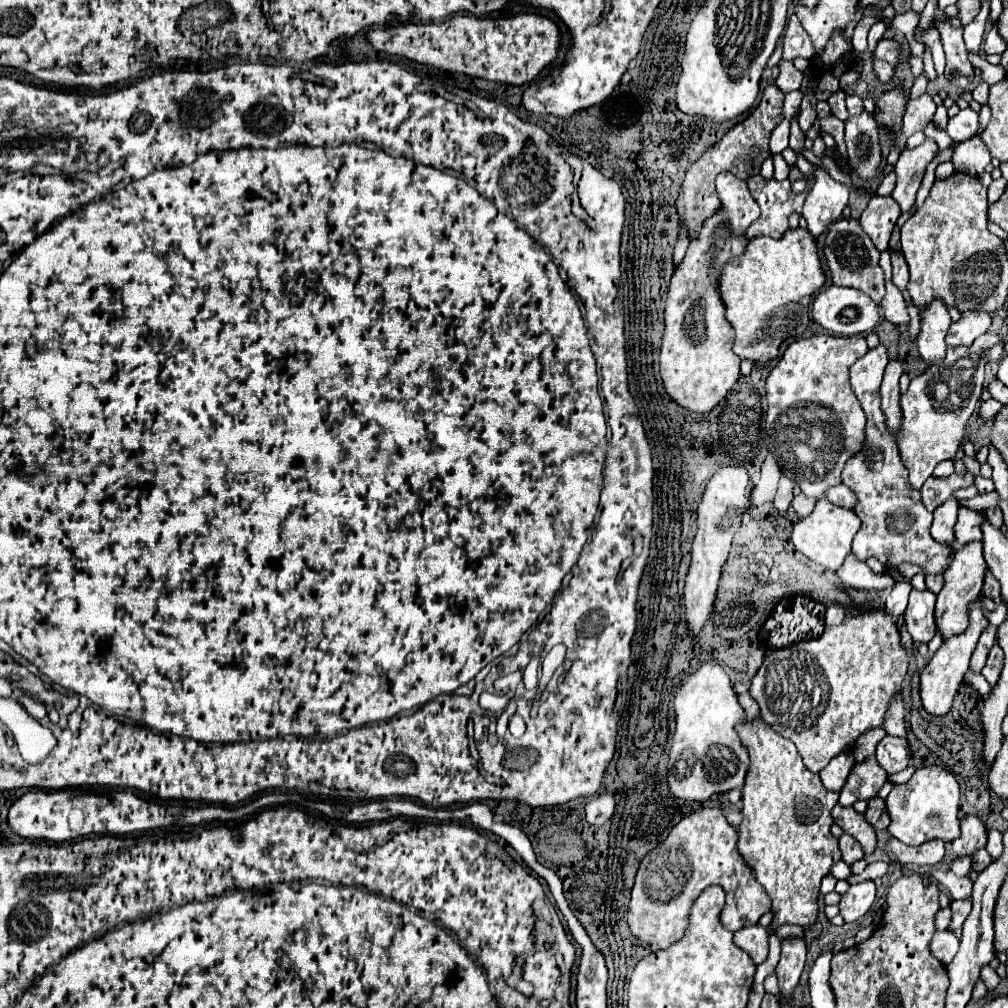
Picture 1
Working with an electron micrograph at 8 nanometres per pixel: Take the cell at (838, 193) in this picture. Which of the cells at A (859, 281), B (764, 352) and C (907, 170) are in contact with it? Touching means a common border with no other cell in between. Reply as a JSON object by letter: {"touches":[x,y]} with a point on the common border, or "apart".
{"A":{"touches":[833,223]},"B":{"touches":[810,234]},"C":"apart"}

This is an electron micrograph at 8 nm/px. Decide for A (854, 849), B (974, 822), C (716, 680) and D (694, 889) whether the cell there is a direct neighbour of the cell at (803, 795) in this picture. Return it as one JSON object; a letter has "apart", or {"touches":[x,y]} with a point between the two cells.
{"A":{"touches":[838,849]},"B":"apart","C":{"touches":[746,751]},"D":{"touches":[752,871]}}

